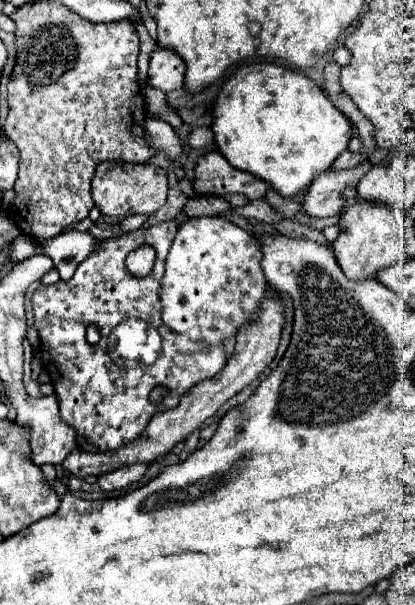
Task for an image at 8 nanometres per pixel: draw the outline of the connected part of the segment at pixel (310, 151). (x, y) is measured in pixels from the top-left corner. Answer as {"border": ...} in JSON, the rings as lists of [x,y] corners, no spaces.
{"border":[[[254,64],[240,68],[222,86],[216,98],[212,130],[216,134],[220,154],[234,168],[258,176],[282,198],[296,198],[300,192],[306,192],[314,176],[330,170],[334,160],[348,150],[348,142],[354,134],[352,122],[324,96],[314,80],[278,64]]]}

